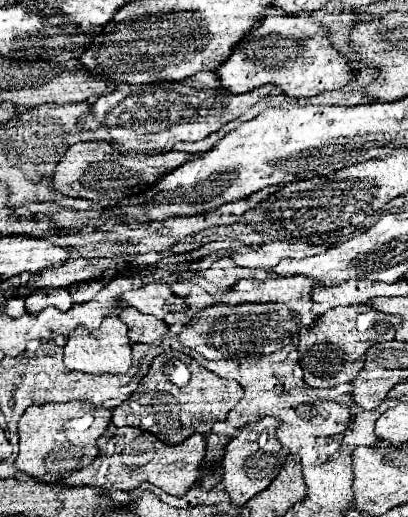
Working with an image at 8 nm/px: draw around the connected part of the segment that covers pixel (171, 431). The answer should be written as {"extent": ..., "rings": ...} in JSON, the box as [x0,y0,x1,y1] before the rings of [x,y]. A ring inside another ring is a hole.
{"extent":[113,353,243,445],"rings":[[[161,353],[155,357],[149,373],[141,379],[137,391],[117,409],[113,409],[113,425],[117,427],[139,427],[143,431],[149,431],[157,435],[167,445],[179,445],[189,435],[201,433],[207,435],[217,421],[225,421],[229,411],[235,409],[235,405],[243,397],[243,387],[237,381],[223,379],[205,367],[201,367],[195,359],[187,357],[185,353]],[[169,359],[179,359],[189,367],[191,379],[187,385],[177,387],[173,385],[163,367]]]}

